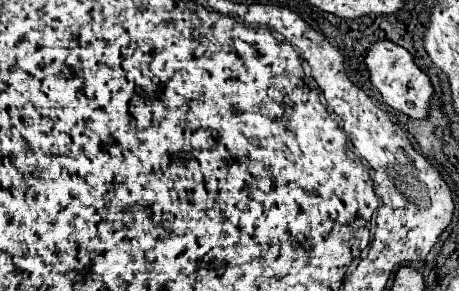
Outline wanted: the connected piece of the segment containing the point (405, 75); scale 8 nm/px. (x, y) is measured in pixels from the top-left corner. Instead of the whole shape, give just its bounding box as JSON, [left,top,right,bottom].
[365,40,433,118]

